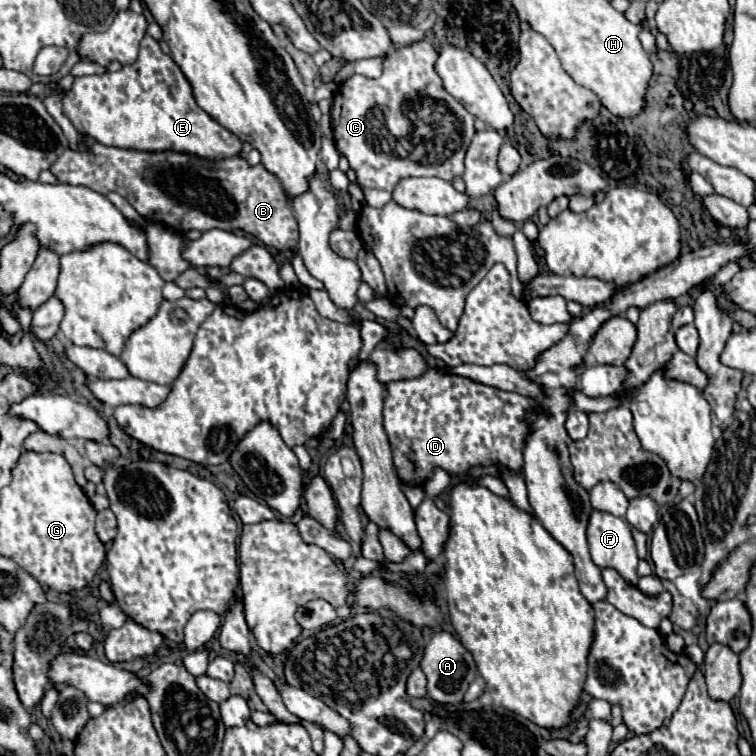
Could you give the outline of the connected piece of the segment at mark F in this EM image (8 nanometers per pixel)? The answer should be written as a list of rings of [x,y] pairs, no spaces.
[[[593,509],[587,525],[587,541],[595,565],[605,569],[613,567],[631,585],[637,583],[637,549],[631,527],[623,517],[615,517]]]

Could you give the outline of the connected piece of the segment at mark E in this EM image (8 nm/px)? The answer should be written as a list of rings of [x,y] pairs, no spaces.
[[[145,35],[141,41],[139,57],[135,63],[125,65],[117,73],[85,75],[77,77],[73,87],[63,95],[63,113],[75,125],[81,135],[87,135],[101,145],[137,149],[137,151],[189,151],[189,155],[201,155],[201,159],[229,159],[229,155],[241,155],[241,139],[213,121],[193,99],[193,91],[177,63],[165,55],[159,43]]]

